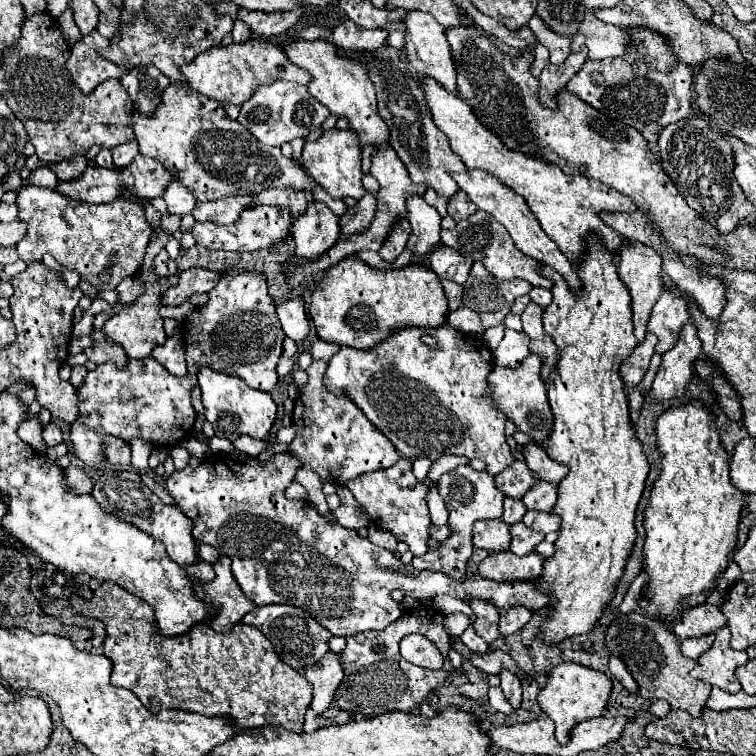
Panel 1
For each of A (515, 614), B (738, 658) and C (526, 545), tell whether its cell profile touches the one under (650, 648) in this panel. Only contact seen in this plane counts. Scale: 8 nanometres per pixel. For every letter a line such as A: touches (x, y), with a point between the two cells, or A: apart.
A: apart
B: touches (698, 678)
C: apart

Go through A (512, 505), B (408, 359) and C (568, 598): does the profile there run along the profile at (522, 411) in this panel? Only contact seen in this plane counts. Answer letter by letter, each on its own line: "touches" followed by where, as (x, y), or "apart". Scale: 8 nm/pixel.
A: apart
B: touches (492, 397)
C: touches (550, 410)

